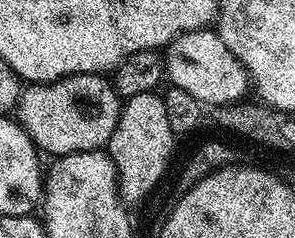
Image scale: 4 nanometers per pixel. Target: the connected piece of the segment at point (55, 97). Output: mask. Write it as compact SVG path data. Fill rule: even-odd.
M74 74L58 82L28 85L19 96L17 121L44 155L62 156L74 150L103 150L117 128L120 111L121 99L110 77Z

